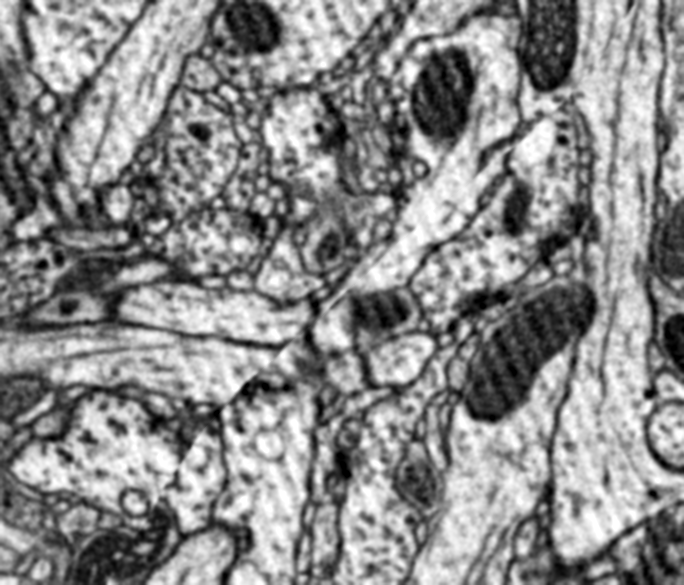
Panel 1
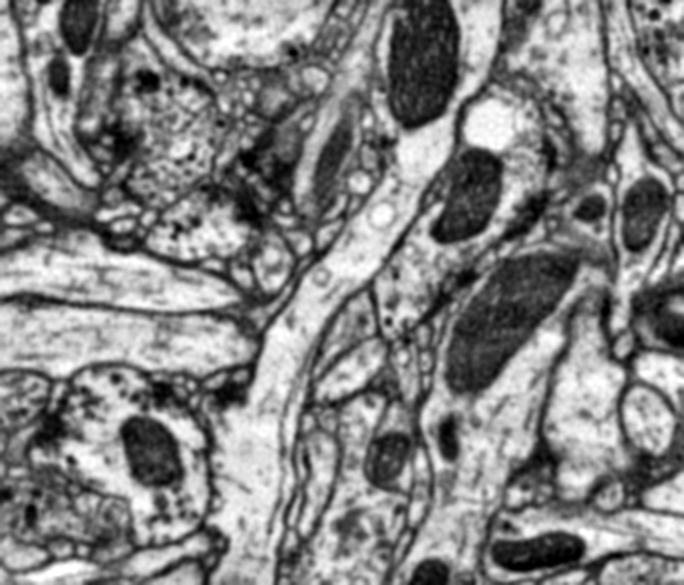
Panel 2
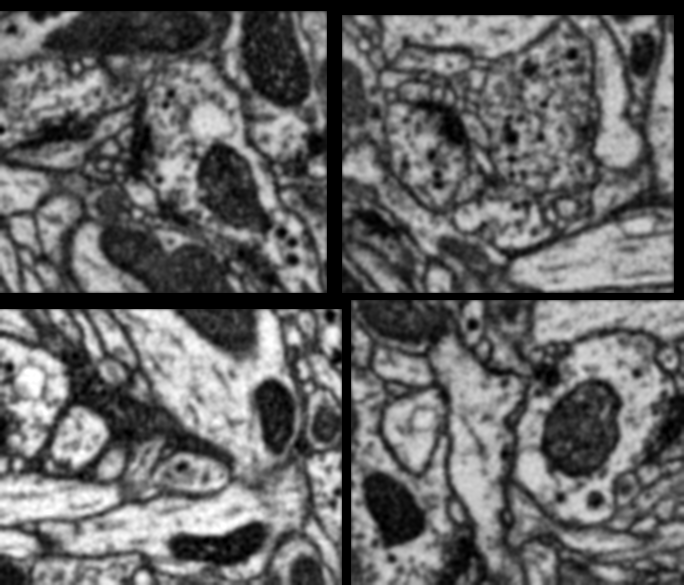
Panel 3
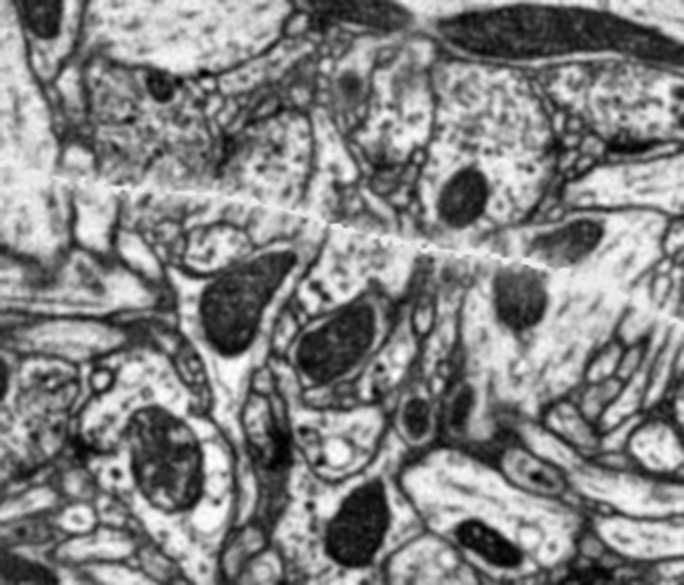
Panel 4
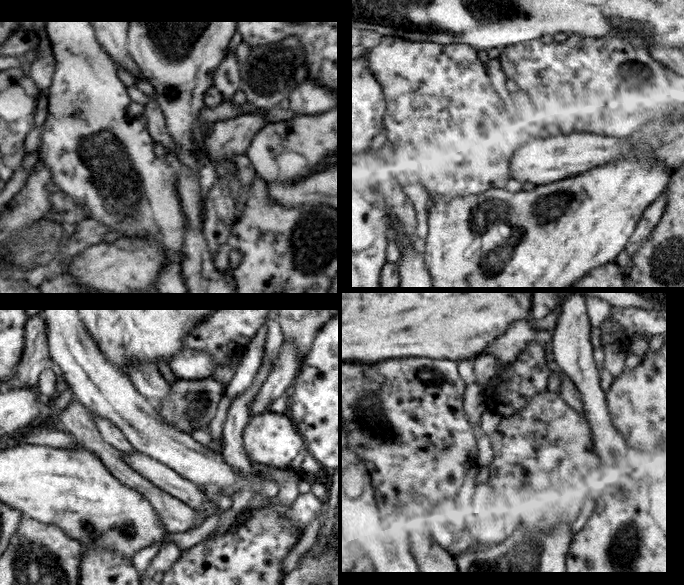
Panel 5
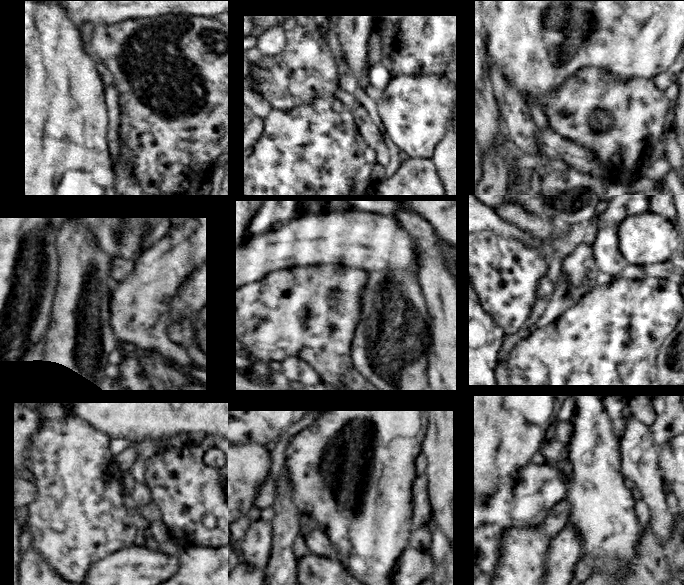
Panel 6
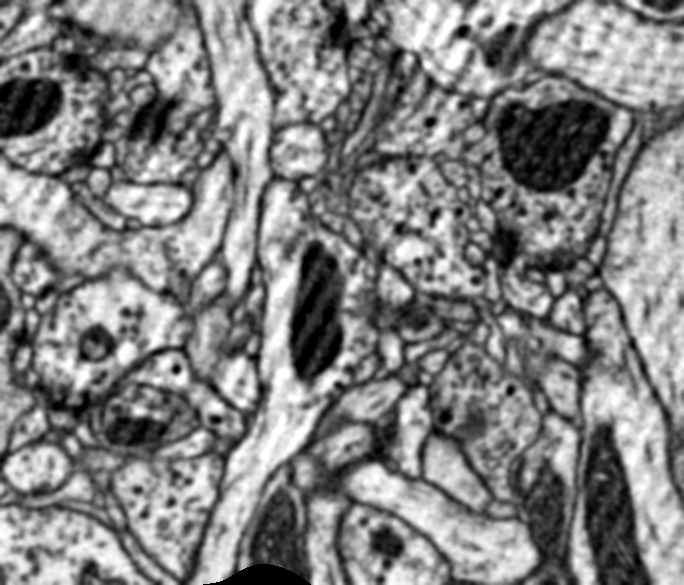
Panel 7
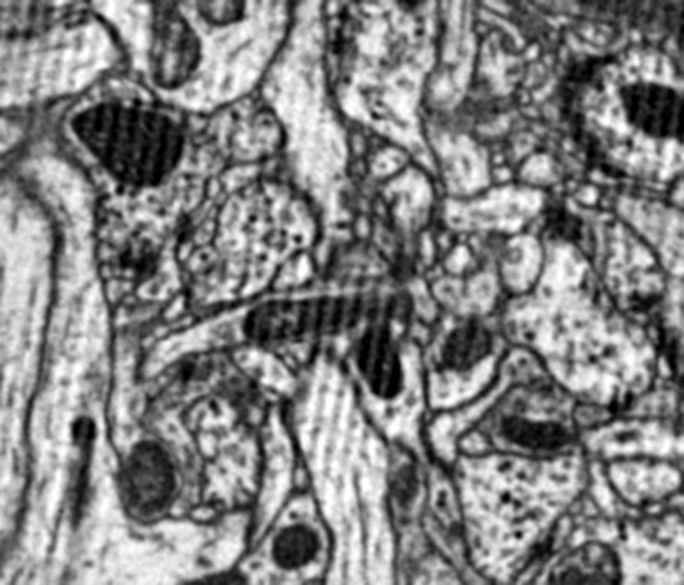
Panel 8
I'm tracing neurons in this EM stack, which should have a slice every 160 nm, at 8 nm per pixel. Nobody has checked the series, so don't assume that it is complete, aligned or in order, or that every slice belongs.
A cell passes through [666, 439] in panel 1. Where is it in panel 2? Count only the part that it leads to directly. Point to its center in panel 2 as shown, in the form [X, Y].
[649, 425]

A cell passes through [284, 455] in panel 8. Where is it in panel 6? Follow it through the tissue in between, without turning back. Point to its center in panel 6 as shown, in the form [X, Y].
[256, 549]

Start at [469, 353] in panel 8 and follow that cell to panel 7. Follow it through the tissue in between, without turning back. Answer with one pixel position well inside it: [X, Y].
[236, 378]

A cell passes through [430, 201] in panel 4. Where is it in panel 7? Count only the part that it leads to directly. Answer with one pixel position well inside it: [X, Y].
[168, 154]

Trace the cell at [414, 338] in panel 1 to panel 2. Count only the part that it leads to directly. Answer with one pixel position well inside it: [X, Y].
[352, 372]

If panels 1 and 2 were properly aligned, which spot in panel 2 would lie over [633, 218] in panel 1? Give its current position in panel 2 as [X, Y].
[591, 195]

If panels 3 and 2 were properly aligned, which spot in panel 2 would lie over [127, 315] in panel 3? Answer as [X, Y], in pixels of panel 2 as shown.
[593, 314]

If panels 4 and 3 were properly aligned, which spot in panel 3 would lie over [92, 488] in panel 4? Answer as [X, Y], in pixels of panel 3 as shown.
[655, 455]

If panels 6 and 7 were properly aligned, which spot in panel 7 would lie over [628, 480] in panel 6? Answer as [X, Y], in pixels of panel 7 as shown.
[526, 344]

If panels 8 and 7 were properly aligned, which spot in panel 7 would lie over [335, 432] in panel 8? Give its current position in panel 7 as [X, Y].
[348, 432]

